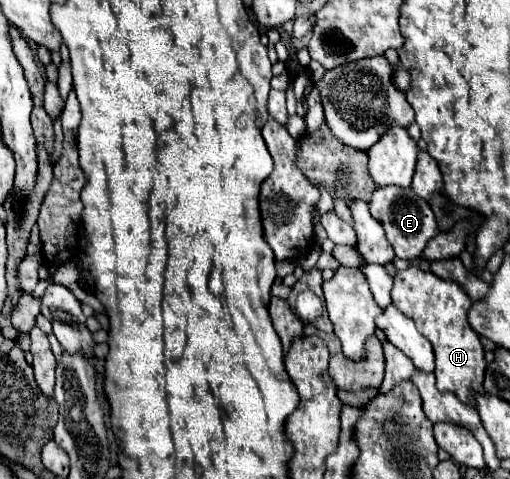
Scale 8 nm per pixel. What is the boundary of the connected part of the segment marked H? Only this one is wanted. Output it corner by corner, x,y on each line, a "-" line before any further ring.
411,265
403,271
397,271
393,277
393,305
413,317
419,333
427,337
433,345
437,367
437,389
439,391
451,391
461,401
475,405
473,397
473,385
483,383
485,373
485,351
481,345
481,335
471,329
467,321
467,309
473,305
471,297
461,289
461,285
453,281
445,281
435,277
431,271
423,271
417,265

